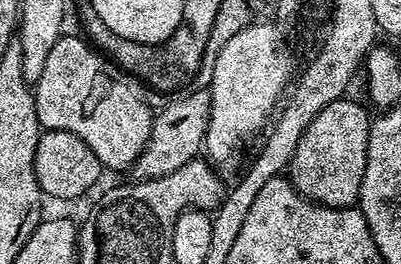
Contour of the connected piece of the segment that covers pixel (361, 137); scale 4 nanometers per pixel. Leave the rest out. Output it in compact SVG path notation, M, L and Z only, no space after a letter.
M350 98L332 101L332 105L316 113L316 121L304 129L304 137L300 137L300 143L292 153L289 181L311 203L322 203L326 207L352 207L358 202L360 185L364 181L372 115Z

